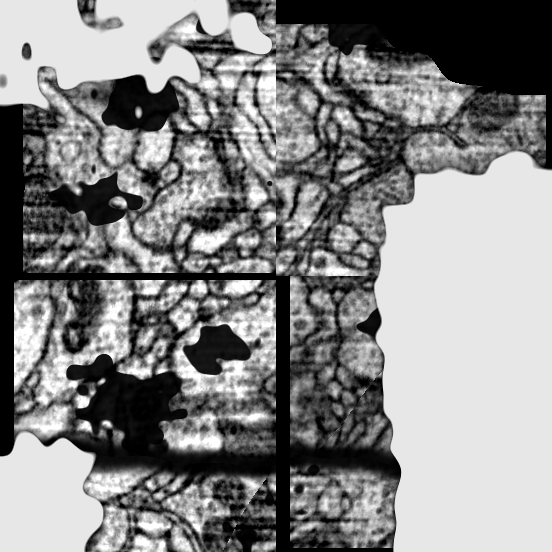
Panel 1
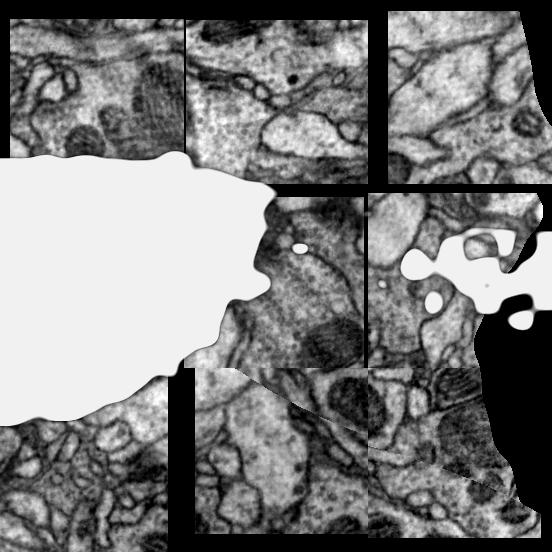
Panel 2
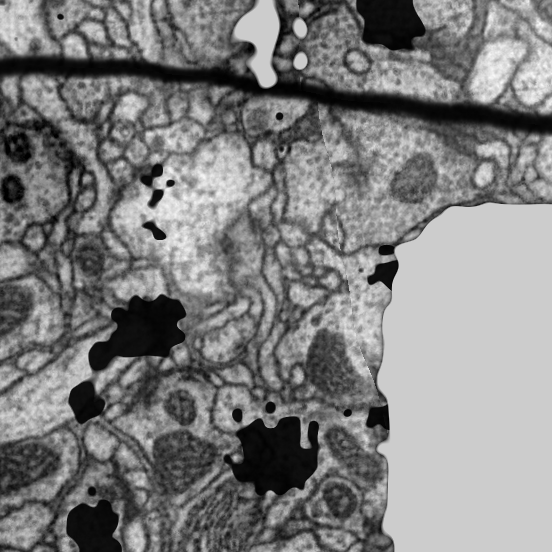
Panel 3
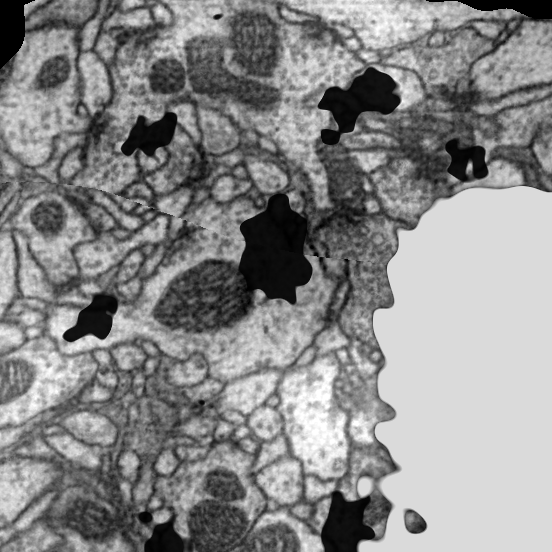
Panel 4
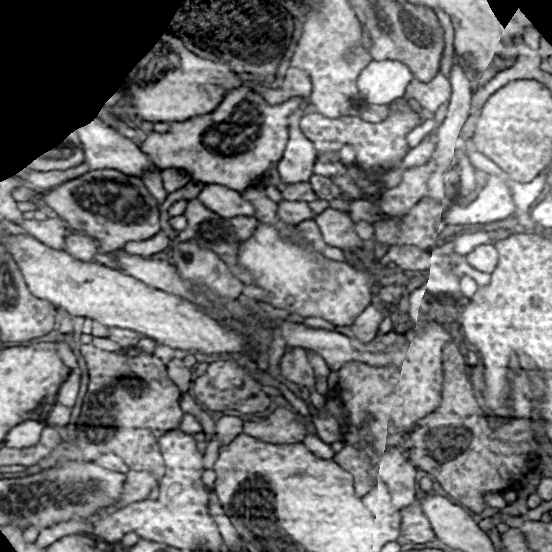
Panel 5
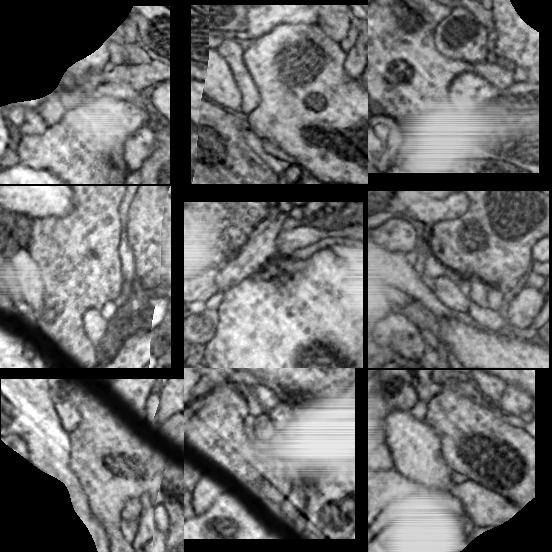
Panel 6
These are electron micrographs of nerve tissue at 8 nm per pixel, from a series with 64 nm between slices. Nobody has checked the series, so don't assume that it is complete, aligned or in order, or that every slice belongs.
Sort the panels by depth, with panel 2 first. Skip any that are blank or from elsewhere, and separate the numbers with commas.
2, 4, 6, 3, 1, 5

